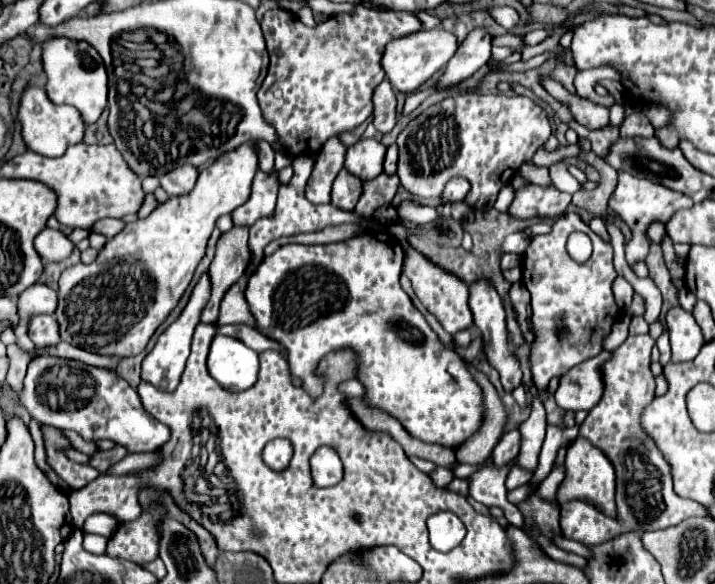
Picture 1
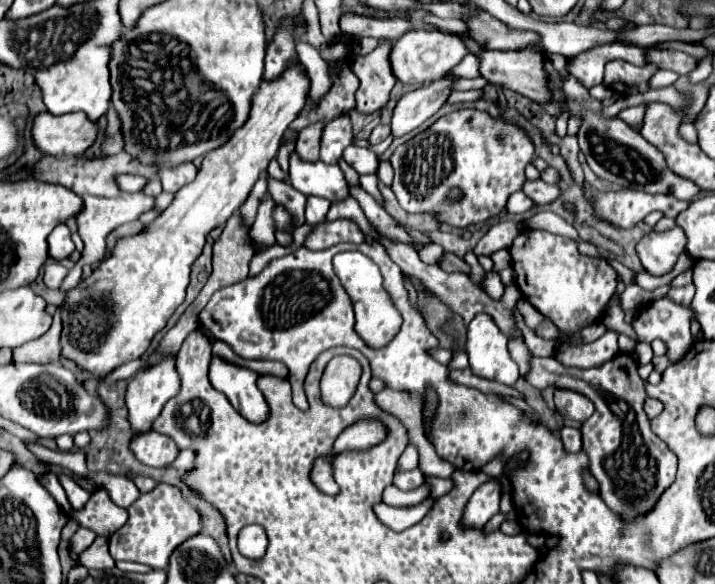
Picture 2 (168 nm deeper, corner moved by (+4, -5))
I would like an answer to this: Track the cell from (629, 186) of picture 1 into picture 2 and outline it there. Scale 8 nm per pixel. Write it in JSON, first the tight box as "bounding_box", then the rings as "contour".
{"bounding_box":[584,182,688,229],"contour":[[[584,182],[586,197],[596,213],[616,227],[628,229],[642,221],[652,211],[662,211],[664,217],[676,217],[688,207],[688,201],[678,201],[668,195],[650,195],[634,189],[600,193]]]}

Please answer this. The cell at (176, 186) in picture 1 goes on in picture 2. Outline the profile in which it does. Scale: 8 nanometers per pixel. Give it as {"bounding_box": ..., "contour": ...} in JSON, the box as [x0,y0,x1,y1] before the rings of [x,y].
{"bounding_box":[158,163,198,193],"contour":[[[182,163],[178,167],[162,167],[158,171],[162,187],[168,193],[178,193],[184,185],[194,181],[196,173],[198,173],[198,169],[194,167],[194,163]]]}

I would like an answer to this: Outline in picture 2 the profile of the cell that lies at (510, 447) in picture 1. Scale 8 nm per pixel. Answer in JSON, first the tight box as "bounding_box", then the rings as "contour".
{"bounding_box":[464,479,500,527],"contour":[[[490,479],[486,483],[482,483],[476,493],[472,493],[466,511],[464,511],[464,523],[472,525],[472,527],[482,527],[490,521],[492,515],[496,515],[500,511],[500,481],[498,479]]]}

